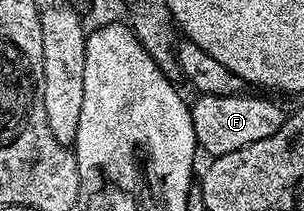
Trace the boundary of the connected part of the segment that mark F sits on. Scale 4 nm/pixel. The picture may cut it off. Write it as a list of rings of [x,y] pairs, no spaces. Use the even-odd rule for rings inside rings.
[[[243,93],[240,95],[203,95],[193,100],[190,112],[192,125],[196,129],[199,148],[213,157],[232,153],[236,149],[244,149],[244,145],[252,145],[252,141],[264,141],[264,137],[272,137],[276,129],[280,129],[284,118],[284,110],[278,103],[270,99],[261,99],[258,95]]]

